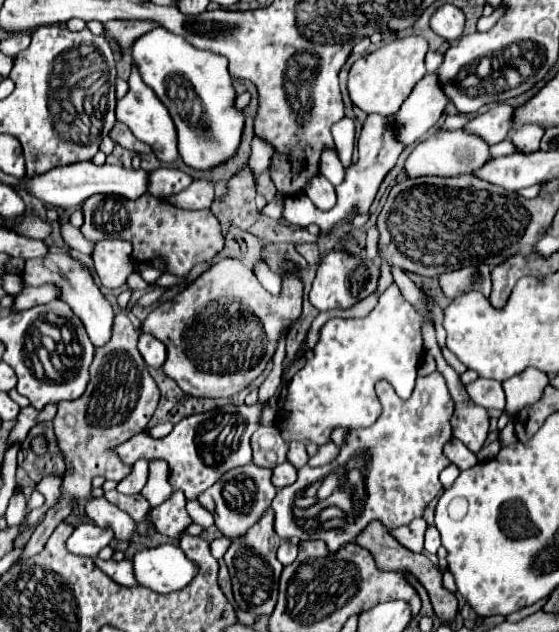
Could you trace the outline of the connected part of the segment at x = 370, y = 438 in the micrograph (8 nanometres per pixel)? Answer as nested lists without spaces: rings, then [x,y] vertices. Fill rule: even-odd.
[[[433,371],[427,377],[417,377],[415,391],[407,401],[401,401],[385,379],[375,385],[375,391],[383,417],[367,429],[349,431],[347,443],[333,463],[323,467],[305,465],[291,487],[279,489],[271,507],[275,511],[275,533],[281,539],[321,539],[331,551],[337,551],[341,545],[351,543],[373,519],[383,521],[387,529],[395,529],[411,523],[415,517],[423,517],[425,507],[443,489],[439,473],[449,465],[449,459],[443,455],[443,445],[451,439],[449,417],[453,415],[453,399],[443,375]],[[355,457],[363,457],[365,461],[355,463]],[[339,467],[357,467],[359,475],[345,475]],[[331,473],[341,473],[347,485],[325,501],[313,499],[315,493],[309,493],[309,487],[319,485]]]

